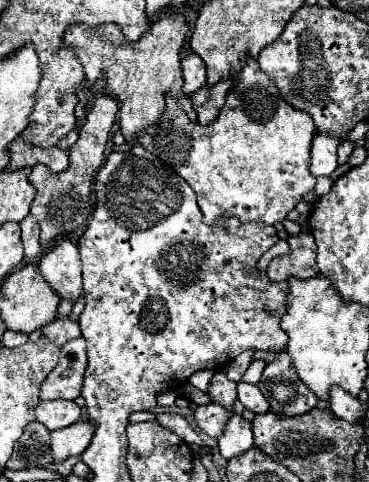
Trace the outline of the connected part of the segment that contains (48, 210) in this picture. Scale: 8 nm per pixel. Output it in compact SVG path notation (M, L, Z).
M104 78L96 80L96 84L92 86L92 94L94 94L92 108L86 114L86 120L84 120L84 126L80 128L78 140L70 148L68 170L52 174L44 164L36 164L28 176L32 186L36 188L36 198L30 206L30 214L34 214L34 218L40 224L42 246L52 246L60 238L70 238L72 242L78 242L88 226L90 214L94 212L94 202L90 198L92 182L94 182L96 172L104 164L104 148L110 138L110 130L112 130L112 124L114 124L116 112L118 112L118 102L114 98L110 98L108 94L104 94L104 86L106 86Z

